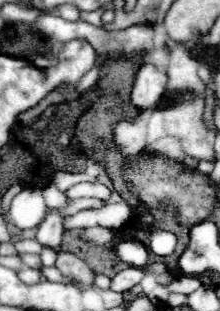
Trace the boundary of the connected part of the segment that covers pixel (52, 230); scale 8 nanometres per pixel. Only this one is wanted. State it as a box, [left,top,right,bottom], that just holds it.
[37,208,63,250]

